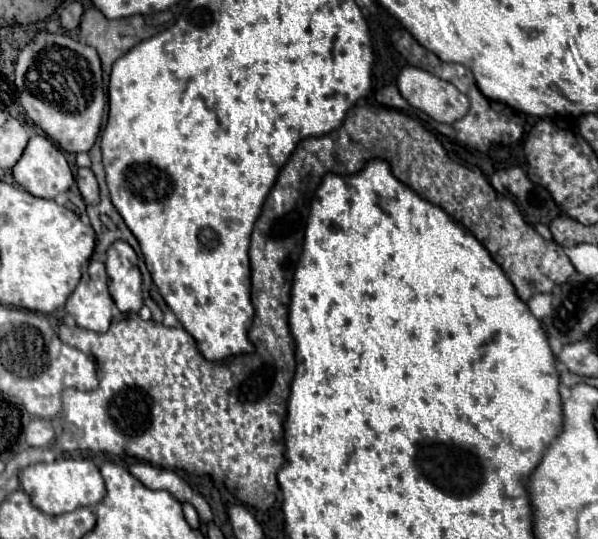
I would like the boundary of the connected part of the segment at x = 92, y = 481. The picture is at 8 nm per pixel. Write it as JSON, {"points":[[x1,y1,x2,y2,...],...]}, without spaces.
{"points":[[59,458,51,464,33,464,27,466,21,476,21,486,23,490,31,496,31,502,43,510,45,514,63,514,63,512,73,512,75,508,81,506,91,506,103,500,105,496,105,480,93,460,75,460,75,458]]}

